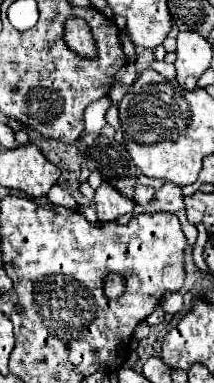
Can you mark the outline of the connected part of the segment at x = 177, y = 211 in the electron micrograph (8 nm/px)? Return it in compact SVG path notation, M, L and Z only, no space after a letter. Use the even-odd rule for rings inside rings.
M165 183L161 189L157 189L155 199L151 201L151 205L147 205L147 207L135 205L133 213L120 217L116 223L125 225L132 217L140 213L159 213L159 211L167 211L167 213L173 213L173 215L179 217L182 228L186 229L187 241L193 247L198 237L198 231L196 227L187 220L185 205L183 205L183 195L181 195L181 187L171 185L171 183Z

